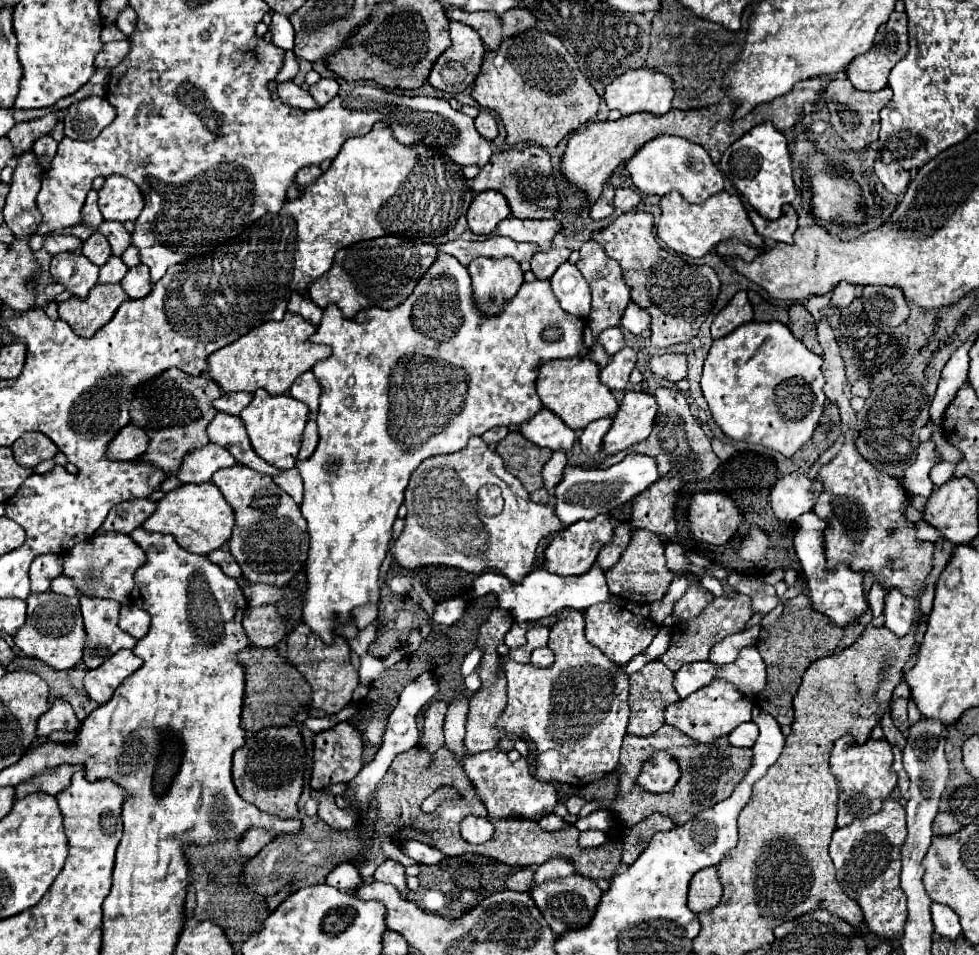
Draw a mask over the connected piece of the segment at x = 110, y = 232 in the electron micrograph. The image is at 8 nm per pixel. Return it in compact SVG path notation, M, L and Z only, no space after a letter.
M103 221L103 223L97 227L97 231L107 237L107 241L111 243L113 255L117 255L117 257L121 257L121 253L123 253L123 251L129 247L129 243L131 243L131 235L125 231L123 223L119 223L119 221Z

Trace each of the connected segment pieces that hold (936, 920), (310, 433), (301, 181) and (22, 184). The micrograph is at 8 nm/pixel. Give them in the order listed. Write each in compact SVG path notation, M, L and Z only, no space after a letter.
M933 903L931 905L931 917L933 917L933 925L935 931L943 937L955 939L961 933L961 925L959 925L959 917L955 913L951 913L951 909L947 905L941 903Z
M309 419L307 421L307 427L305 427L305 431L303 431L303 443L301 443L301 451L299 451L299 459L309 459L311 455L313 455L313 451L315 451L315 447L317 447L317 443L319 443L319 435L317 435L317 423L315 423L315 419Z
M309 165L309 167L299 169L299 173L297 173L297 179L295 179L295 181L297 181L297 185L303 189L303 187L311 185L313 181L317 181L321 173L323 173L323 171L321 171L321 167L319 167L319 165Z
M33 151L17 157L17 167L13 171L13 183L7 195L3 217L11 233L19 239L35 235L41 223L41 213L35 203L35 197L41 189L41 175L43 169L39 167Z

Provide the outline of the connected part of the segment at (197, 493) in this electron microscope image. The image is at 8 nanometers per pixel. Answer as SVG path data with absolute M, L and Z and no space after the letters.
M201 483L201 485L183 485L179 489L173 489L167 493L159 503L157 511L145 521L145 531L157 531L157 533L169 533L175 537L175 541L197 555L207 555L215 549L221 549L233 531L235 515L231 505L225 501L221 491L213 483Z

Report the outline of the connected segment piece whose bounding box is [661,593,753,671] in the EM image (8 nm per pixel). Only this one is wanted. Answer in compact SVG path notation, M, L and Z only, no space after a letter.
M737 593L735 597L717 597L713 599L703 613L699 613L699 617L693 617L691 621L681 621L675 623L671 627L671 643L669 643L669 651L665 655L661 655L661 661L671 669L679 669L685 663L691 661L707 661L709 657L709 649L719 643L723 637L729 637L733 633L739 633L745 623L753 617L751 611L751 599L747 595Z

